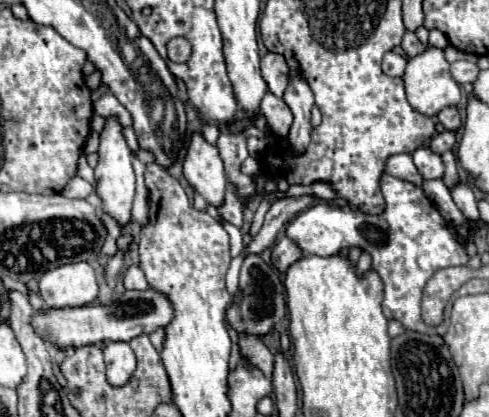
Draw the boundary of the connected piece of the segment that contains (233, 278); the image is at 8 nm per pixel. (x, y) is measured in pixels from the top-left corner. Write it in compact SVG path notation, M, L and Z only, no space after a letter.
M245 252L231 260L229 270L226 274L226 289L233 298L238 292L239 273L244 259L247 257Z

